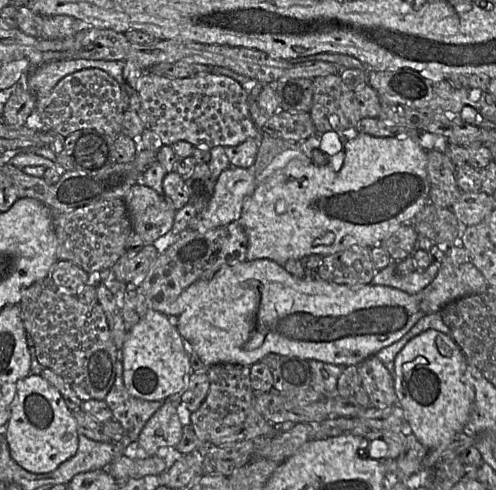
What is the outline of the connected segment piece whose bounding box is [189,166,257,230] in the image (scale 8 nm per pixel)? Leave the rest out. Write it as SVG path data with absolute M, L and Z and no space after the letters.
M229 166L217 178L209 204L197 213L189 228L208 230L238 222L244 201L256 186L252 167Z

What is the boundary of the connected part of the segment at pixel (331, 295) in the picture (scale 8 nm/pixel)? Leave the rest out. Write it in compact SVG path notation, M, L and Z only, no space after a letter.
M257 259L227 265L218 270L210 279L198 280L188 286L178 297L177 302L181 307L181 313L177 317L171 317L181 337L188 340L196 355L207 366L217 364L238 364L252 366L262 361L268 354L279 356L298 357L306 361L318 360L324 363L334 364L341 367L359 365L365 359L374 356L381 349L400 340L422 317L426 314L419 306L418 297L409 295L401 290L380 285L338 285L329 283L322 279L309 280L307 278L296 278L286 269L269 259Z

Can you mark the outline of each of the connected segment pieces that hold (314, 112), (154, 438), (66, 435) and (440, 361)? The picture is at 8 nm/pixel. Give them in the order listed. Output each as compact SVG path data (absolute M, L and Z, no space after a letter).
M339 73L313 79L309 114L319 133L354 129L361 120L355 94L343 83Z
M177 399L164 401L142 429L137 440L138 447L148 456L154 456L160 448L175 448L182 432Z
M29 374L19 383L16 406L12 409L8 424L4 428L4 435L12 459L26 471L35 474L54 471L73 457L78 449L79 433L73 412L68 409L59 391L40 375Z
M429 329L412 338L394 361L397 404L402 408L411 432L429 452L444 450L466 427L472 411L475 393L466 378L467 360L451 336Z

